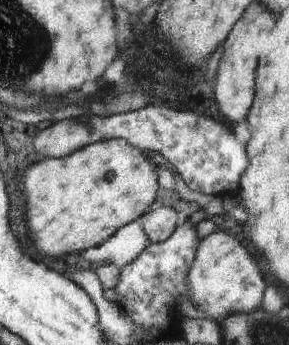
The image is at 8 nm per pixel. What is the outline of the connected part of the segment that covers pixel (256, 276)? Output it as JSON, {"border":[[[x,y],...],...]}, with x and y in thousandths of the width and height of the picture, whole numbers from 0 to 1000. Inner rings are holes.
{"border":[[[747,667],[692,701],[675,765],[654,791],[664,835],[657,875],[699,899],[713,925],[765,933],[803,910],[855,910],[886,899],[907,875],[907,846],[920,835],[913,806],[858,736],[858,725],[820,690]]]}

